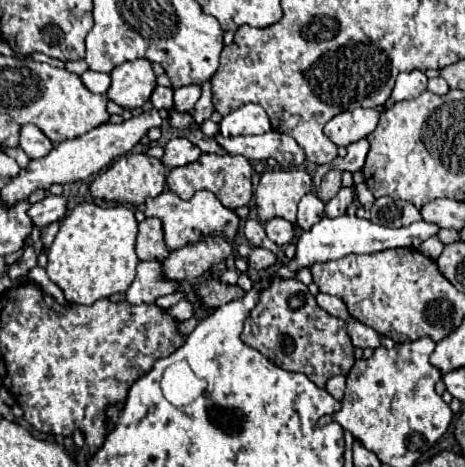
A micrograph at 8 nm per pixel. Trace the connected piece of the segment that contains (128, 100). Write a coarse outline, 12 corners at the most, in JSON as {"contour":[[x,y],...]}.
{"contour":[[150,61],[110,71],[108,99],[124,109],[148,103],[156,75]]}

